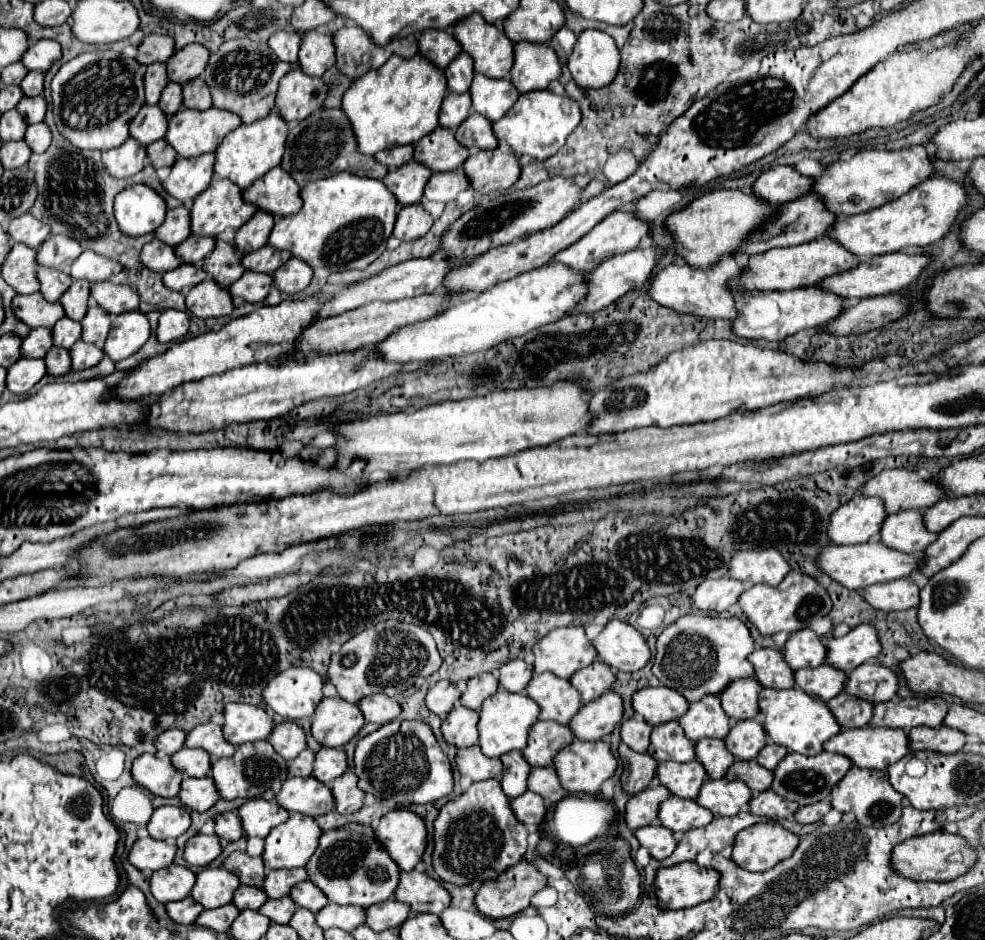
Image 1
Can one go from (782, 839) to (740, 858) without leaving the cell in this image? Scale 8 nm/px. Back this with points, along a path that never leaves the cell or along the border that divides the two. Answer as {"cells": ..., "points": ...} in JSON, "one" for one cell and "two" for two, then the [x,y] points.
{"cells":"one","points":[[774,834],[748,843]]}

